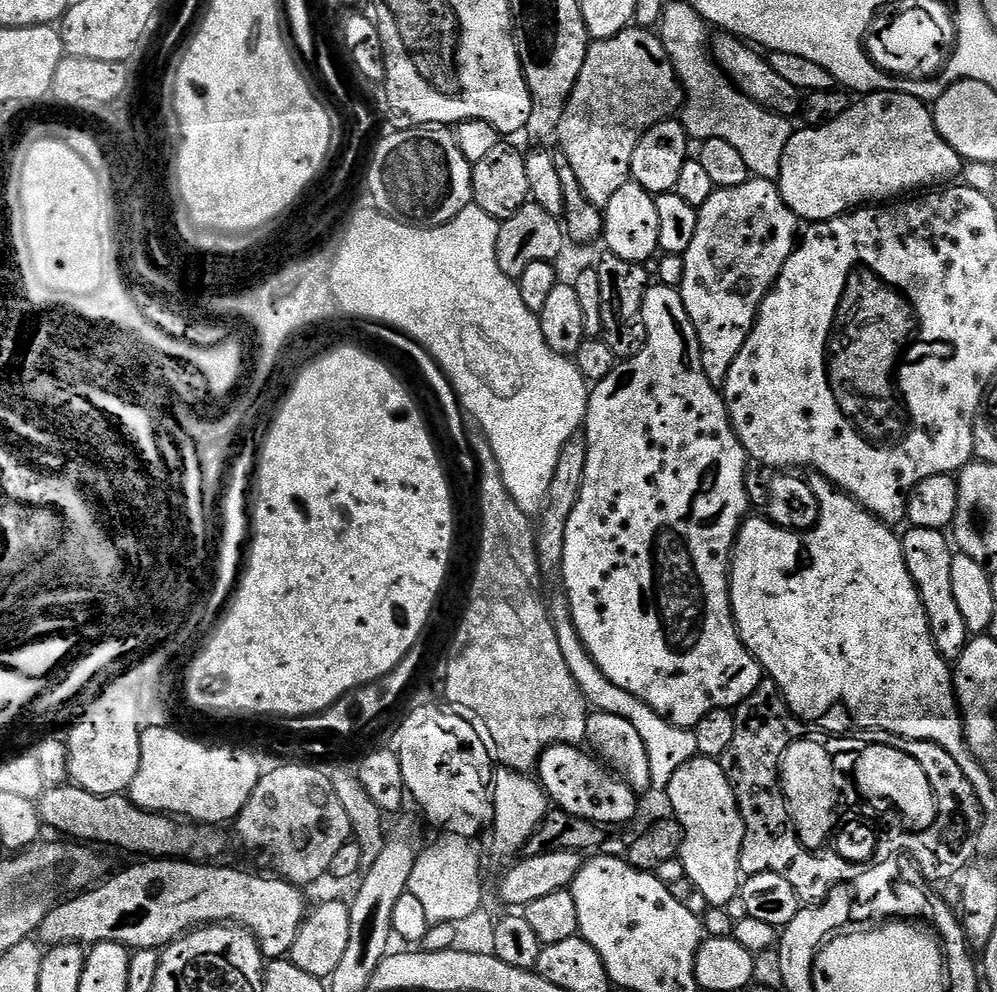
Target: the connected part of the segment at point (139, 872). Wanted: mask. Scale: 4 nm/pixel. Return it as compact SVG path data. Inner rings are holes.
M148 858L143 862L136 862L133 868L128 868L125 872L120 872L117 876L109 875L103 882L81 891L73 900L64 900L61 904L53 903L48 909L46 918L42 921L38 929L38 940L41 945L51 946L53 944L78 944L81 946L91 946L101 944L102 942L114 942L123 944L129 950L139 950L141 948L155 948L163 950L172 943L173 940L180 939L186 932L192 931L193 928L201 926L239 926L244 928L252 937L255 938L256 944L260 947L260 953L268 960L279 960L287 957L294 946L294 938L298 930L304 924L306 907L304 908L304 896L299 887L295 884L288 883L283 878L271 880L268 876L255 876L252 872L243 872L240 868L215 868L212 862L193 862L187 858Z

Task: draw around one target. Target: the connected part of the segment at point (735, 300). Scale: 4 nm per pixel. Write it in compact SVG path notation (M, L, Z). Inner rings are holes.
M749 178L746 182L742 182L742 186L717 188L715 192L710 194L710 198L706 198L703 206L698 209L698 230L694 230L694 242L690 242L690 250L686 250L683 255L684 277L679 289L682 302L686 306L686 314L690 314L690 322L694 322L694 330L698 334L700 353L702 354L702 370L706 370L706 378L710 378L712 384L723 385L724 379L730 374L730 366L734 366L734 358L738 358L738 350L742 350L742 346L746 346L746 338L756 324L756 315L760 313L760 304L767 298L768 291L780 276L782 266L786 266L790 254L796 249L798 243L796 224L798 225L798 218L792 213L790 206L786 206L780 193L779 183L776 180Z

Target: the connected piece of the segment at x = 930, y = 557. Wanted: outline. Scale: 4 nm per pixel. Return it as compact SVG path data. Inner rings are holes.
M909 527L907 531L908 533L903 533L900 541L906 558L906 570L910 570L910 578L914 578L914 586L918 590L920 601L926 610L934 646L938 646L938 650L943 654L945 660L955 662L959 660L964 647L968 645L970 633L966 630L966 622L962 618L962 613L958 611L954 599L954 589L950 583L950 562L954 555L953 545L950 543L949 537L941 530Z

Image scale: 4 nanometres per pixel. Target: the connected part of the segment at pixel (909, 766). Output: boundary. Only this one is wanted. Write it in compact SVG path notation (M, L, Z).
M882 742L876 750L870 750L862 764L860 764L860 780L866 792L888 796L900 806L906 814L905 825L918 826L918 832L932 826L937 816L937 795L932 778L925 772L925 768L915 762L909 751L889 746L889 743Z

